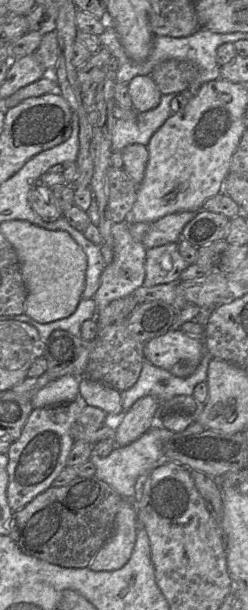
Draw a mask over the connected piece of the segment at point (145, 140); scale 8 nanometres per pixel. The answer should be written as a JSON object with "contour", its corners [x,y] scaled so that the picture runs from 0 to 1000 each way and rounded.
{"contour":[[[710,152],[653,154],[629,177],[585,184],[548,182],[536,193],[472,195],[452,216],[452,249],[488,248],[540,234],[593,239],[613,221],[694,189],[685,169],[710,156]]]}

